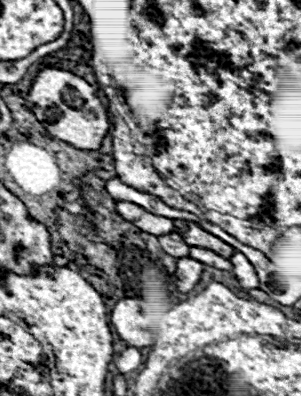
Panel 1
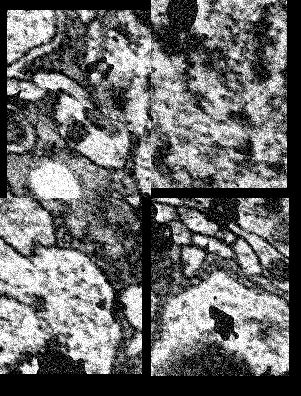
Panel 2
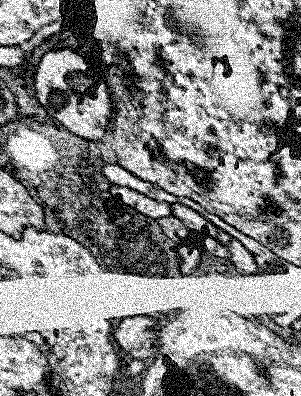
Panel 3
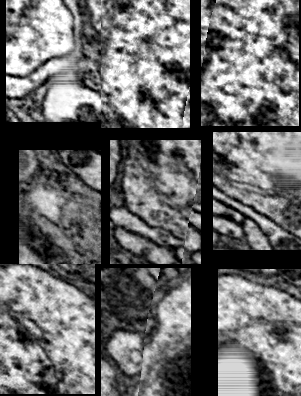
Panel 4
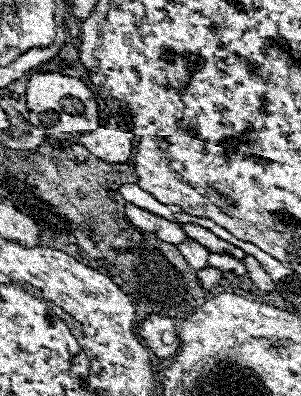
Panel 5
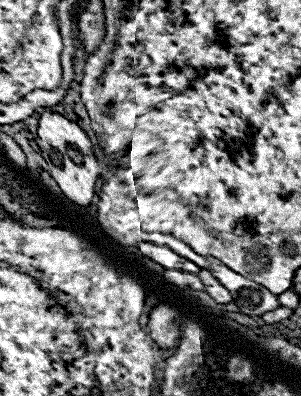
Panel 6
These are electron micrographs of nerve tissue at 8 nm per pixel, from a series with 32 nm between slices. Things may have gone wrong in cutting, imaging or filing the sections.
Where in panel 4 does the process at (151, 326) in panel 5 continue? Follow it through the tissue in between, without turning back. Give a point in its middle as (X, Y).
(121, 344)

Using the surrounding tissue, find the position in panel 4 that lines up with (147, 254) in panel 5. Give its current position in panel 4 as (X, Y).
(116, 272)

